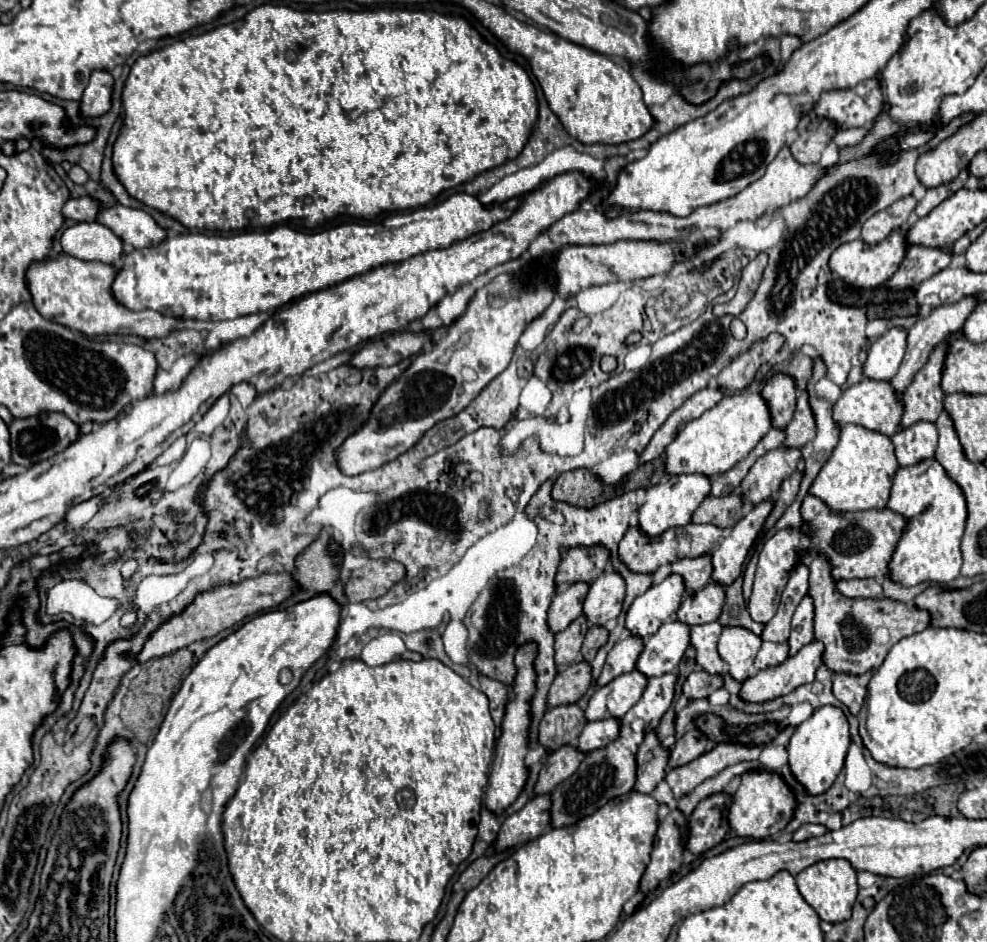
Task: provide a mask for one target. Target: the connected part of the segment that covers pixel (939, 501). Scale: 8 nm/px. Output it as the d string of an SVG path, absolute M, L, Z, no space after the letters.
M926 459L926 463L898 469L888 509L906 519L902 537L888 563L890 581L912 587L922 581L946 583L960 575L960 539L966 527L966 499L962 489L946 475L936 459Z

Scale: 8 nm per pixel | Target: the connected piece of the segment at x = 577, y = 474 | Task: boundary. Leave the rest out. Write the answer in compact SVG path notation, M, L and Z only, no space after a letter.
M588 469L562 473L552 487L552 499L574 507L594 507L596 499L606 493L606 485L598 481Z

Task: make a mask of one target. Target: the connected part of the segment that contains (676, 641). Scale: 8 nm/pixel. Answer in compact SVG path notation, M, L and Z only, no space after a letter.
M678 621L664 623L644 643L644 649L636 661L636 669L648 679L672 673L690 645L688 631L690 627L686 627L684 623L678 623Z

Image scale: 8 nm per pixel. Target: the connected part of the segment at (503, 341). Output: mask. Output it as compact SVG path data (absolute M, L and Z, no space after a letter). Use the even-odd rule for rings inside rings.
M512 273L498 275L478 289L468 303L466 313L434 341L430 351L422 351L414 357L412 365L376 399L372 413L360 429L350 433L334 451L338 469L346 477L374 471L410 451L436 423L458 415L508 367L518 337L530 321L548 309L552 299L554 291L550 291L546 283L542 283L542 287L518 287ZM464 367L478 373L476 381L468 383L462 379Z

